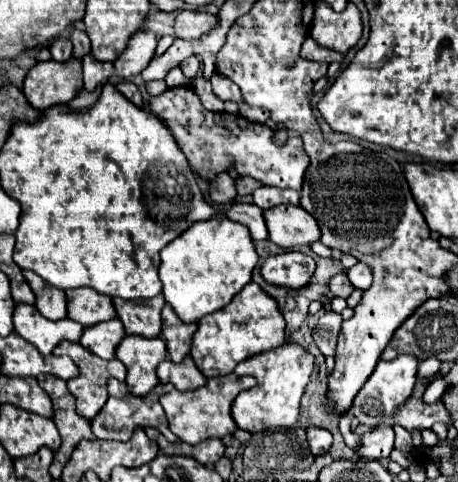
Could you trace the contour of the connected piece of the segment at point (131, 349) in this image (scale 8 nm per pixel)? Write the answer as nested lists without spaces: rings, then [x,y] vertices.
[[[126,335],[116,349],[116,359],[120,359],[128,369],[126,385],[130,393],[142,397],[160,383],[156,367],[166,359],[166,341],[160,337],[146,339]]]

